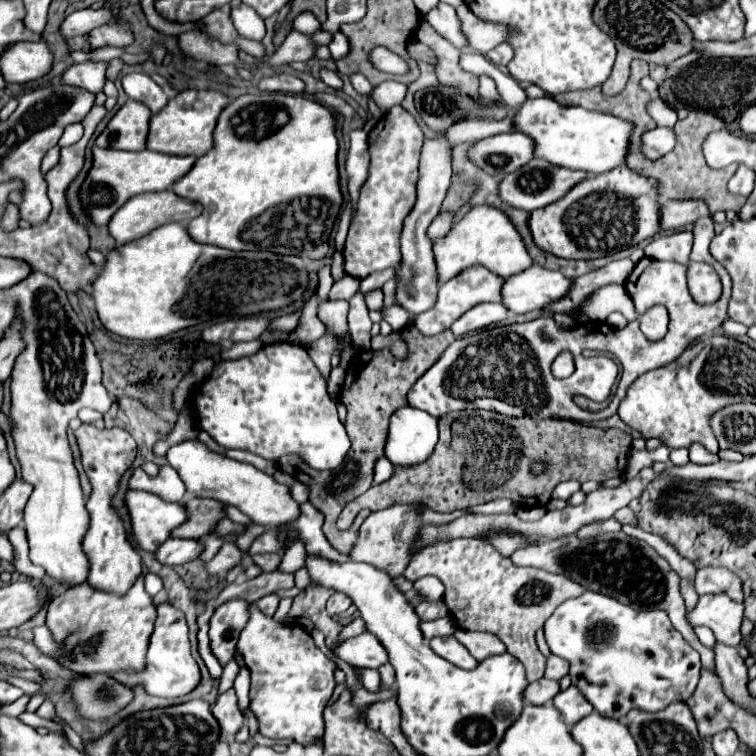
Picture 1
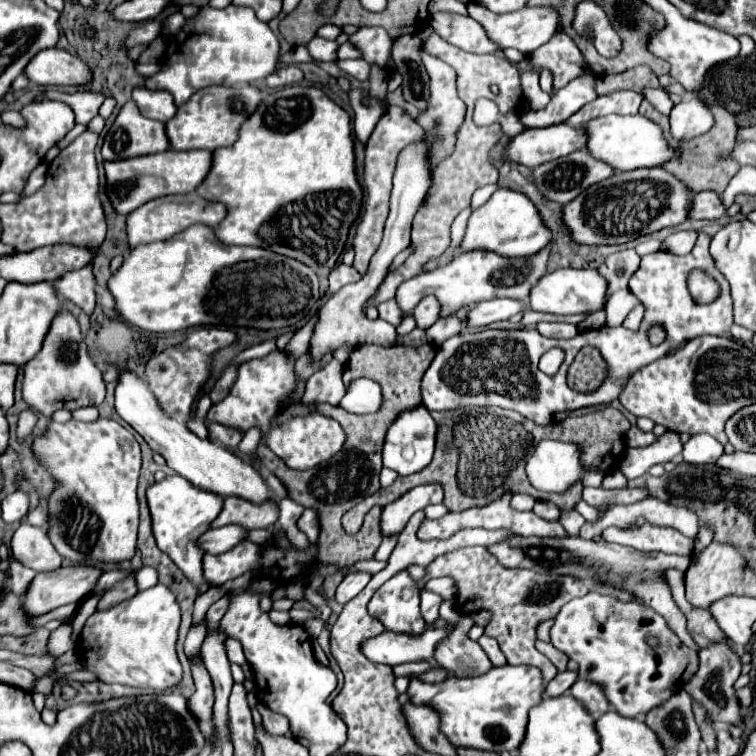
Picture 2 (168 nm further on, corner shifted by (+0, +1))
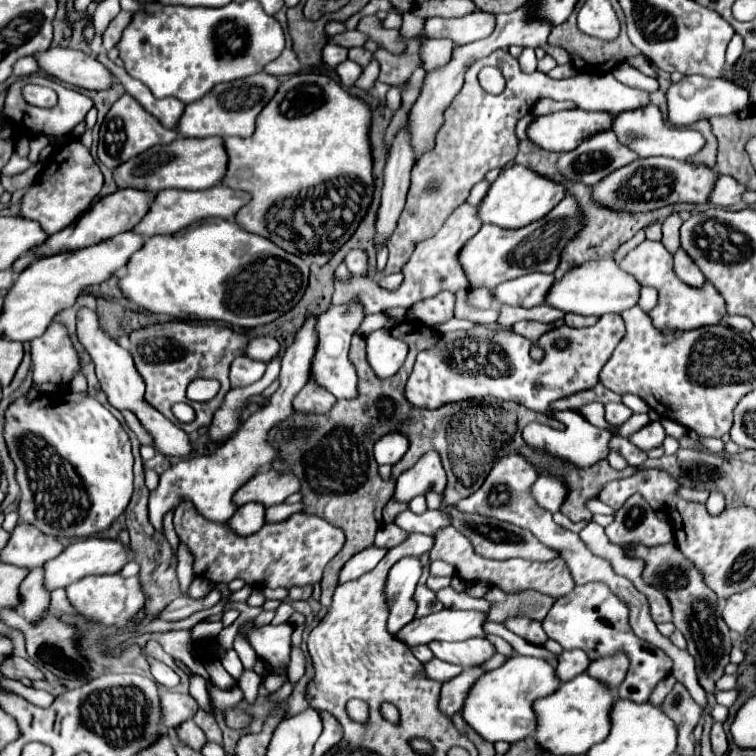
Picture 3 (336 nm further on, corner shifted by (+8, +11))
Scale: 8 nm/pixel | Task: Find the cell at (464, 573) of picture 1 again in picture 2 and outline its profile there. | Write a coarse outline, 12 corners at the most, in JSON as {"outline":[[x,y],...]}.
{"outline":[[487,547],[439,555],[427,579],[455,581],[461,615],[489,611],[507,663],[557,673],[539,623],[587,585],[499,565]]}

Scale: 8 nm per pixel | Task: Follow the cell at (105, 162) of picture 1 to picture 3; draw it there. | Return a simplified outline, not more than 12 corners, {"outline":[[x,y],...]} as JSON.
{"outline":[[179,137],[113,171],[117,187],[209,189],[223,181],[219,137]]}

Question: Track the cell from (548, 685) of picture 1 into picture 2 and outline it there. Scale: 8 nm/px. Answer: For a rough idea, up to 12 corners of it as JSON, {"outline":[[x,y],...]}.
{"outline":[[557,673],[545,695],[559,697],[575,683],[577,673]]}

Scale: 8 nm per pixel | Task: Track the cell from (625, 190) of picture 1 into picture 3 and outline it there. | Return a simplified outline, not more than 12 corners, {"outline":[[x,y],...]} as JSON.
{"outline":[[647,157],[607,175],[593,197],[623,211],[707,203],[719,173]]}

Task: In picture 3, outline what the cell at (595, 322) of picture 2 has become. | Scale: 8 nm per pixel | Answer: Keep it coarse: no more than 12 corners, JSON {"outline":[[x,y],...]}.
{"outline":[[565,313],[566,325],[575,328],[596,324],[595,316]]}

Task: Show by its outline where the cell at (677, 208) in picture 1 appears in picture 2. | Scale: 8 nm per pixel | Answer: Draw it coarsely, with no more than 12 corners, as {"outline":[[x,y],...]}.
{"outline":[[713,191],[693,195],[689,219],[719,219],[725,207]]}

